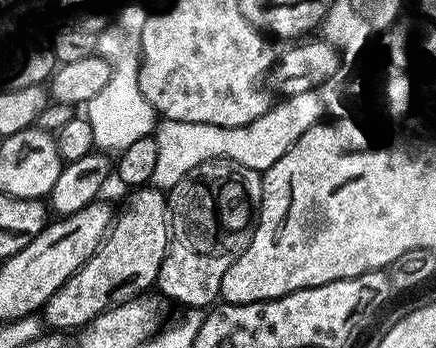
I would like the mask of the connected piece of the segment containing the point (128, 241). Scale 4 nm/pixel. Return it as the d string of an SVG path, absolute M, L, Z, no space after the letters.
M143 186L129 193L123 206L123 216L113 221L92 258L48 298L40 310L40 319L47 329L81 330L110 308L129 300L137 300L158 282L158 275L166 257L168 213L166 196L153 186Z

